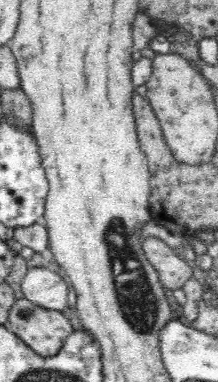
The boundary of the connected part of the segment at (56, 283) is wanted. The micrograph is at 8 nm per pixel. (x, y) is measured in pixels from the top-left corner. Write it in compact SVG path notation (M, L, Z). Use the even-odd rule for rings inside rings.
M49 267L27 268L27 273L21 281L21 289L25 298L47 309L65 311L67 309L67 295L69 285L57 270Z

